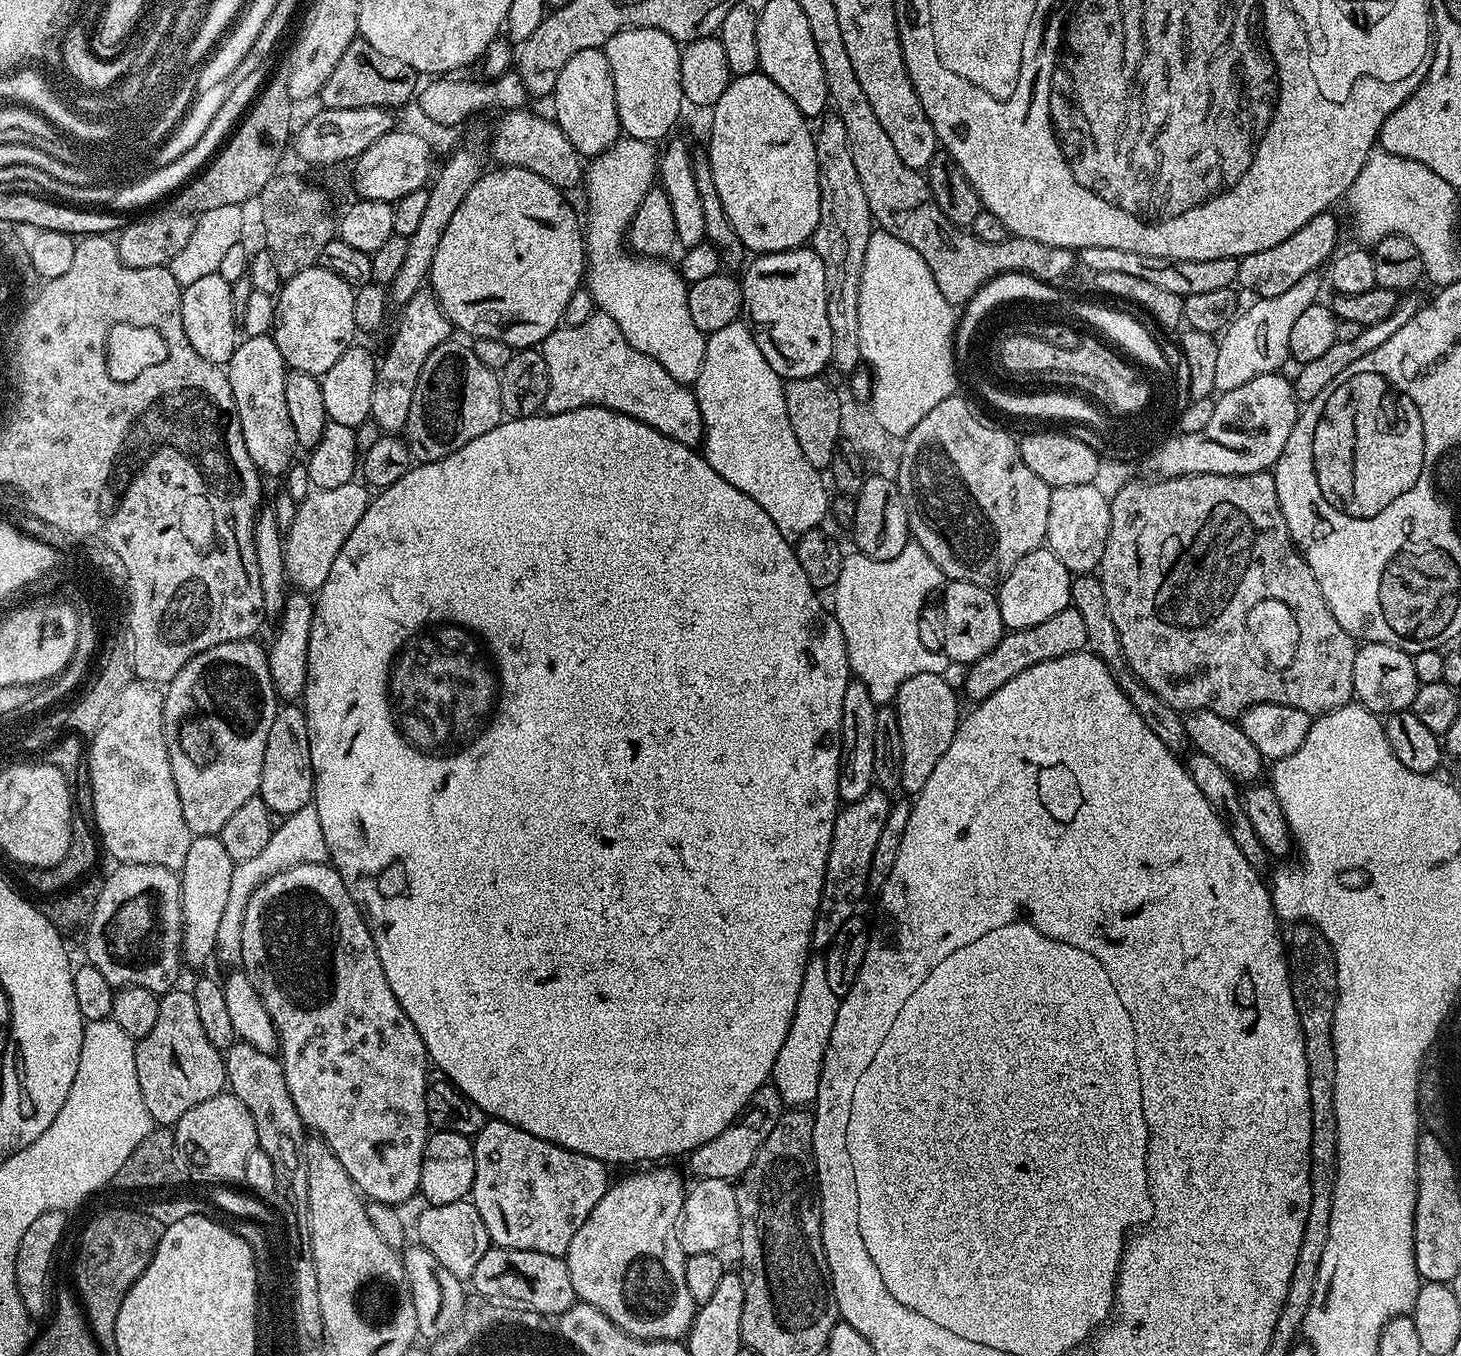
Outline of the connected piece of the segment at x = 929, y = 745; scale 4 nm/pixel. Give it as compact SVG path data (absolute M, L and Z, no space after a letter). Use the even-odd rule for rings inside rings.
M914 674L906 678L896 691L894 709L897 714L898 729L902 734L902 774L900 788L915 794L926 786L934 766L946 754L946 746L960 725L962 711L956 701L957 689L951 688L941 674Z

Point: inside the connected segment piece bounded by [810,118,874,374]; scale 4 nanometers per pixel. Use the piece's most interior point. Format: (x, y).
(845, 222)

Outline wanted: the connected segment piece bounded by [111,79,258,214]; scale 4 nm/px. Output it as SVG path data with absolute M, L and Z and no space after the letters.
M245 80L234 89L234 92L227 98L222 109L218 110L218 115L214 118L214 122L210 122L210 126L206 130L206 134L202 134L202 138L198 138L198 143L190 146L190 150L186 150L186 154L182 154L182 158L174 158L174 162L169 165L162 166L158 169L156 180L140 183L140 186L133 182L136 191L132 194L120 194L120 197L115 197L116 205L112 207L113 213L121 213L126 208L144 208L147 204L152 204L155 200L160 200L164 195L175 193L185 182L193 179L211 161L212 157L220 151L222 145L232 135L239 120L243 117L251 103L257 95L257 87L253 81Z

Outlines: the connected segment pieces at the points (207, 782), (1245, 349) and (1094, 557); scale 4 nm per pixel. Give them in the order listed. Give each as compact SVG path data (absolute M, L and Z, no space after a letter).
M255 639L231 640L222 642L205 652L199 652L178 674L174 674L172 681L164 692L164 737L170 758L170 770L174 774L174 786L178 790L178 802L182 802L182 818L186 818L186 826L193 836L219 836L222 826L233 816L234 810L242 806L242 802L250 802L252 796L260 791L262 782L262 758L266 758L266 738L270 738L270 726L274 726L278 695L275 682L272 680L271 668L268 665L268 652L265 645L255 644Z
M1313 274L1302 278L1290 290L1278 294L1274 298L1257 299L1248 309L1241 311L1236 319L1224 329L1219 337L1218 363L1214 366L1214 386L1217 393L1235 390L1238 386L1246 386L1250 378L1258 378L1262 374L1280 372L1284 360L1289 359L1290 330L1294 322L1306 310L1306 306L1317 303L1320 296L1319 275Z
M1095 483L1053 488L1050 494L1050 522L1046 522L1046 547L1073 574L1092 574L1100 567L1110 530L1109 497Z

